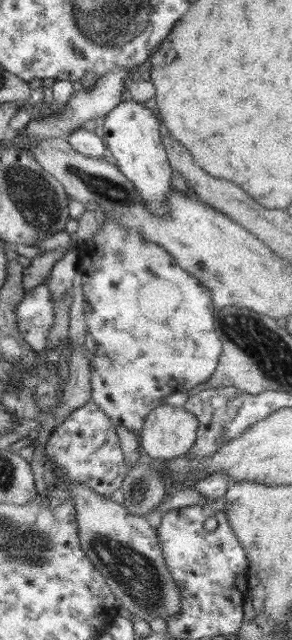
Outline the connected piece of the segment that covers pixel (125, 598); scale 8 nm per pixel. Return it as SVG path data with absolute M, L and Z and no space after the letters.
M71 482L68 494L70 494L72 504L75 505L77 512L76 520L80 546L93 566L102 573L120 603L120 607L126 608L133 616L131 620L140 619L148 623L152 618L169 620L171 616L178 616L181 612L181 588L168 570L157 529L146 521L146 516L130 514L123 505L112 502L110 498L97 494L79 482Z

